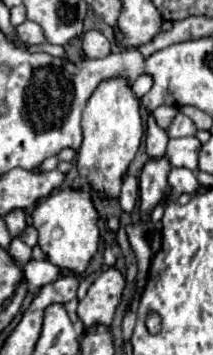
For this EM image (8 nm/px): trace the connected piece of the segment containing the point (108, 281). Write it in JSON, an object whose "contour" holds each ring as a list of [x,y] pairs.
{"contour":[[[117,268],[103,270],[95,278],[87,296],[79,300],[79,308],[77,308],[79,320],[85,326],[95,324],[95,322],[111,326],[115,308],[123,294],[123,288],[125,288],[125,278],[121,276]]]}

